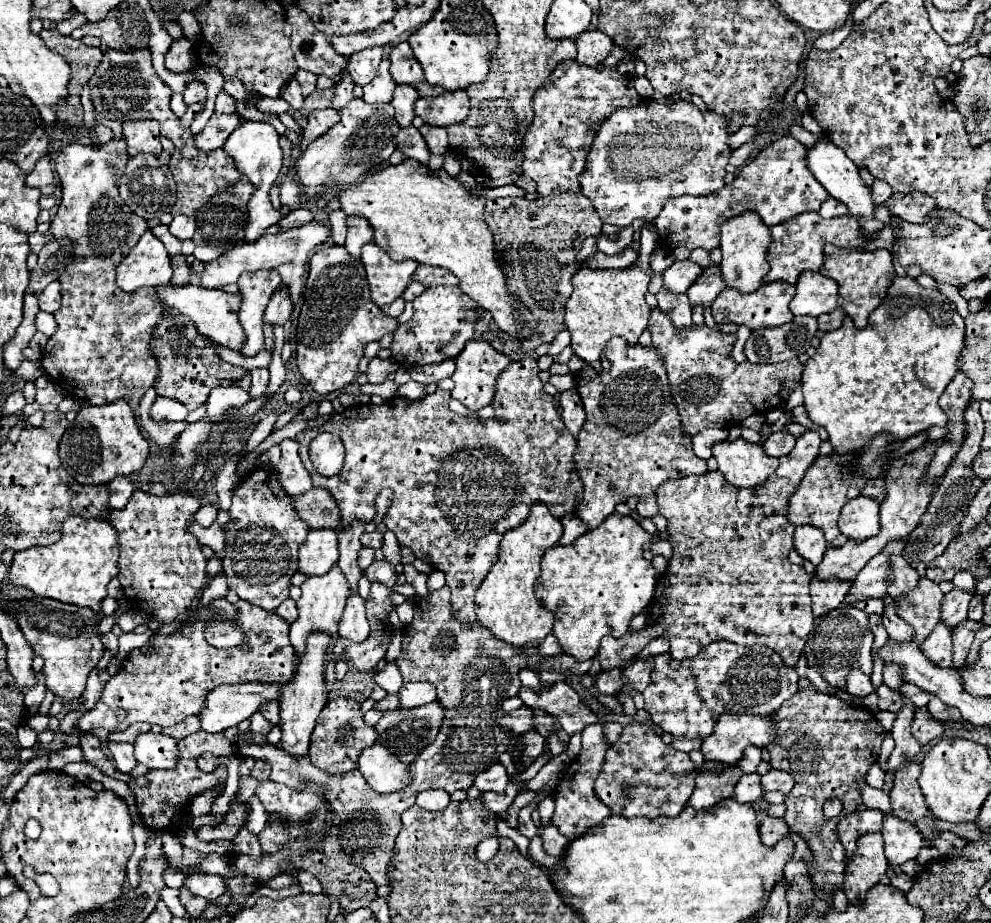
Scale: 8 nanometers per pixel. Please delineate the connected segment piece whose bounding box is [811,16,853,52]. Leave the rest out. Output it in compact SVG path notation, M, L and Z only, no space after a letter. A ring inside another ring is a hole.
M849 16L847 24L845 24L843 28L833 30L833 32L827 32L827 34L821 34L811 46L817 48L817 50L827 50L827 52L831 52L831 50L835 50L835 48L847 38L847 34L851 32L851 28L853 28L853 16Z

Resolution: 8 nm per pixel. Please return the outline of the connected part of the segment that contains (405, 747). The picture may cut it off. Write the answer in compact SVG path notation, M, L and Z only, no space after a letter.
M431 702L427 706L419 706L419 708L411 708L411 710L385 712L383 718L375 726L377 742L381 746L387 746L387 750L391 750L391 754L395 754L395 758L399 758L403 764L409 764L411 760L415 760L415 756L427 744L433 742L433 738L437 736L437 730L441 726L441 720L443 720L443 708L439 702Z

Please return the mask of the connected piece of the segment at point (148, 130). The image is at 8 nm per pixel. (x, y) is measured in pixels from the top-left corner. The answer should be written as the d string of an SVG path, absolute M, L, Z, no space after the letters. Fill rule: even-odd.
M127 120L123 122L123 138L127 140L129 154L139 152L151 152L161 154L161 134L159 134L159 122L155 120Z

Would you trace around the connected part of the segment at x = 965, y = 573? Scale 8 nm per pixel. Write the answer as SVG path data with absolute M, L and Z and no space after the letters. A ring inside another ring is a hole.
M959 570L953 578L953 586L963 586L963 590L969 590L969 592L975 592L975 578L969 570Z

